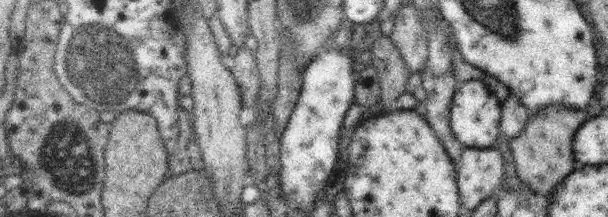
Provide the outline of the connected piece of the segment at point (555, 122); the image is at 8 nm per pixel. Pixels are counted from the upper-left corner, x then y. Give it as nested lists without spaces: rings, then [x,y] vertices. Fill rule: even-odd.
[[[551,104],[529,117],[524,130],[509,143],[519,179],[545,201],[554,194],[556,185],[572,172],[576,162],[572,152],[573,138],[587,116],[583,109]]]

